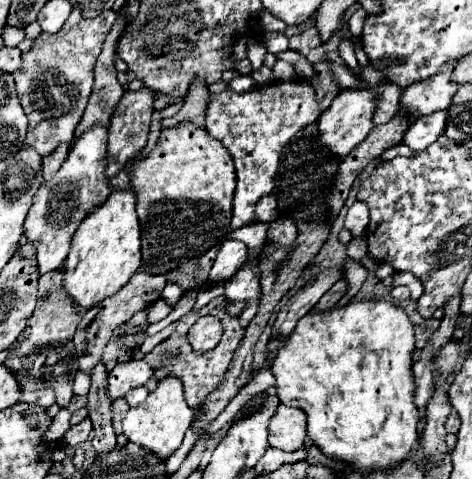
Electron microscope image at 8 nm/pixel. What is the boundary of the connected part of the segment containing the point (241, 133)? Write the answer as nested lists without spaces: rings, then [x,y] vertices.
[[[294,78],[288,82],[270,82],[256,86],[256,92],[234,92],[226,88],[220,94],[212,94],[206,106],[206,130],[218,138],[232,154],[236,164],[236,192],[234,192],[234,218],[230,230],[238,230],[248,224],[256,224],[256,202],[274,190],[274,178],[278,172],[280,148],[300,132],[304,126],[314,124],[322,116],[322,108],[310,82]]]

